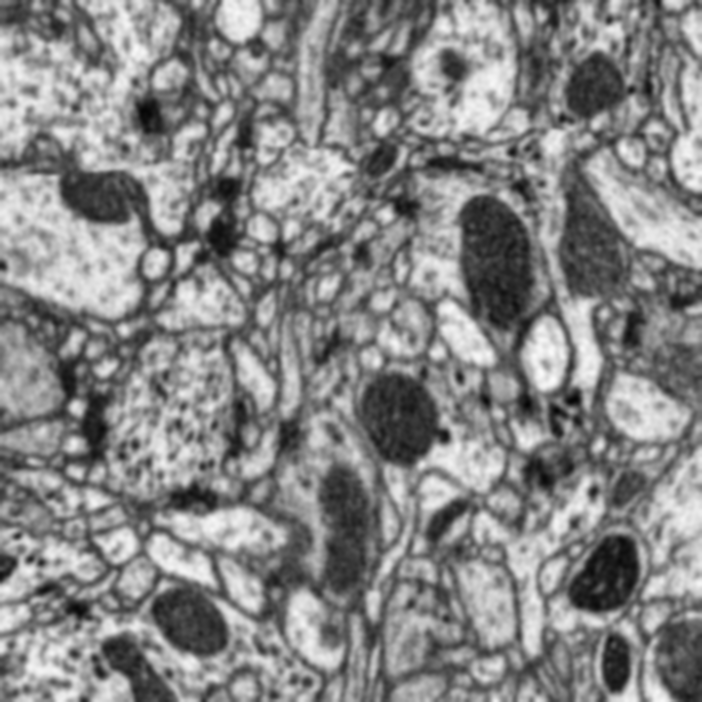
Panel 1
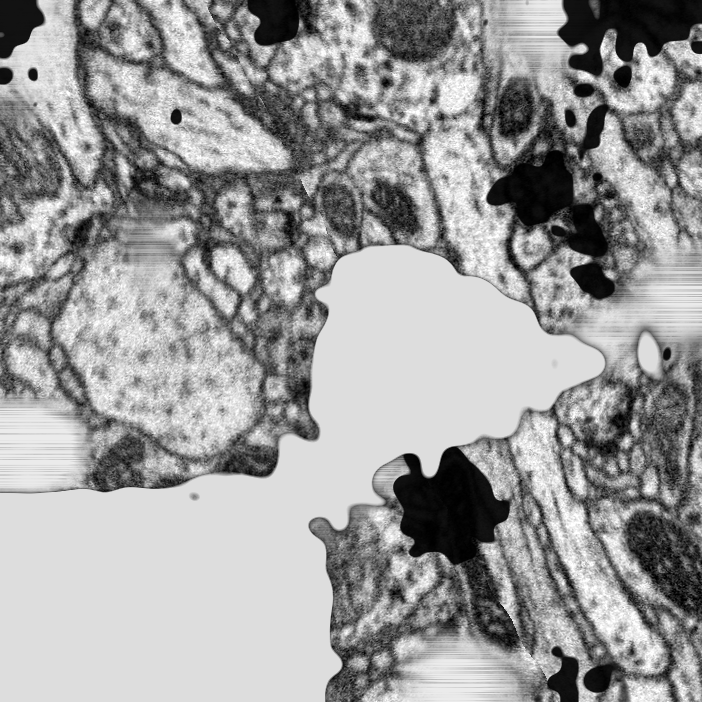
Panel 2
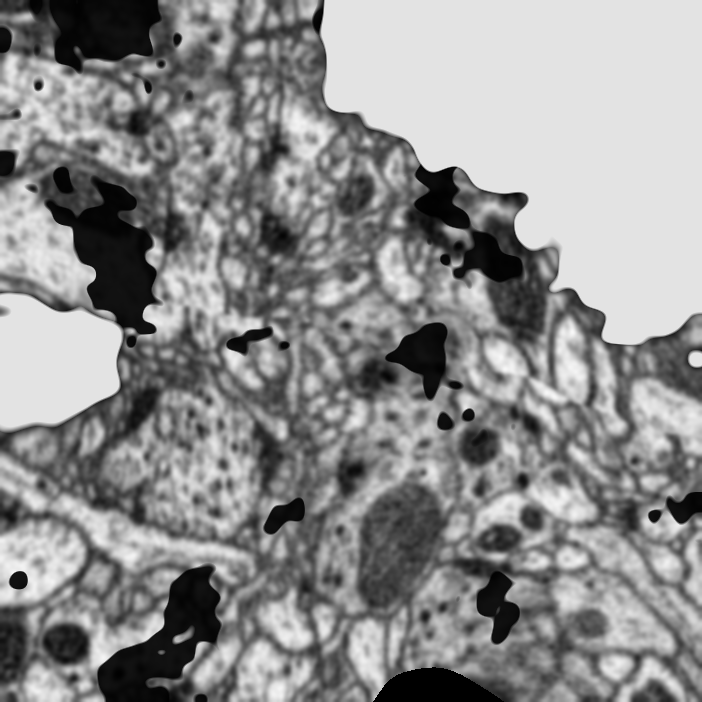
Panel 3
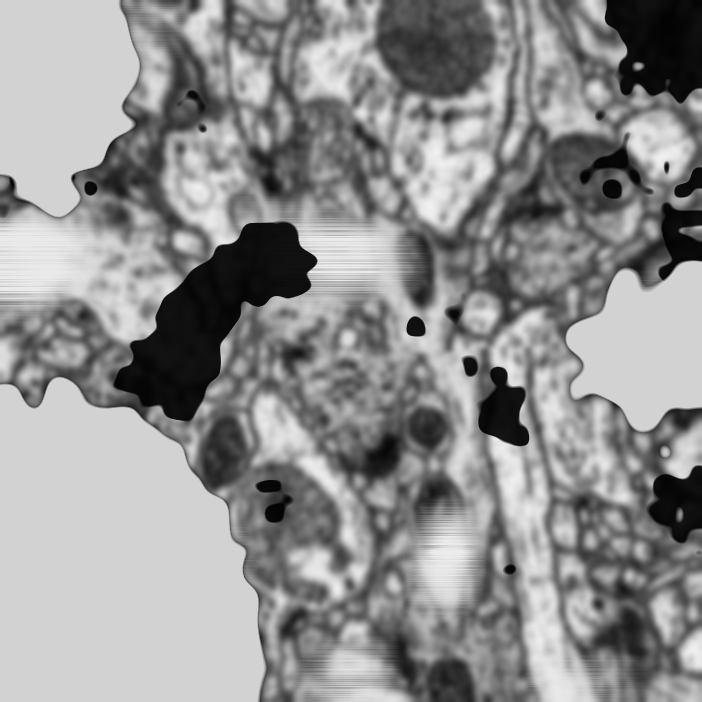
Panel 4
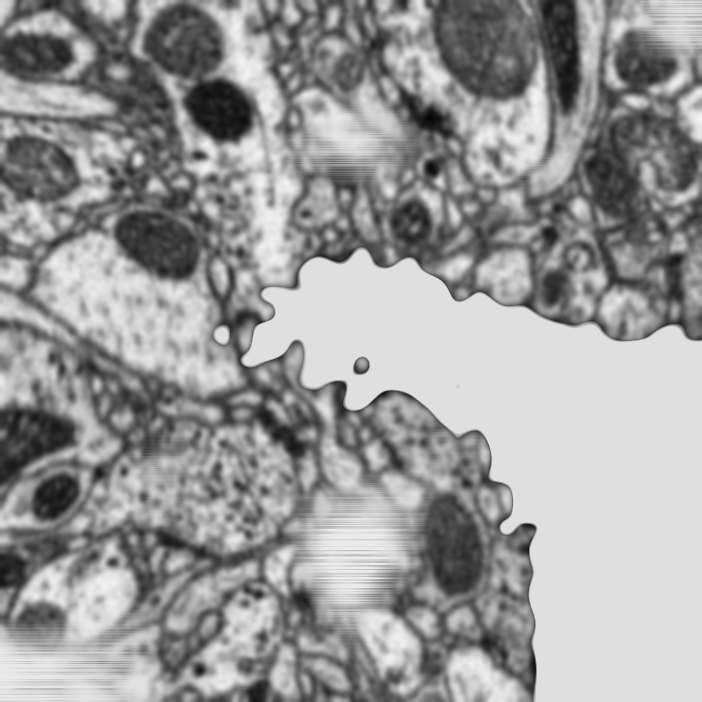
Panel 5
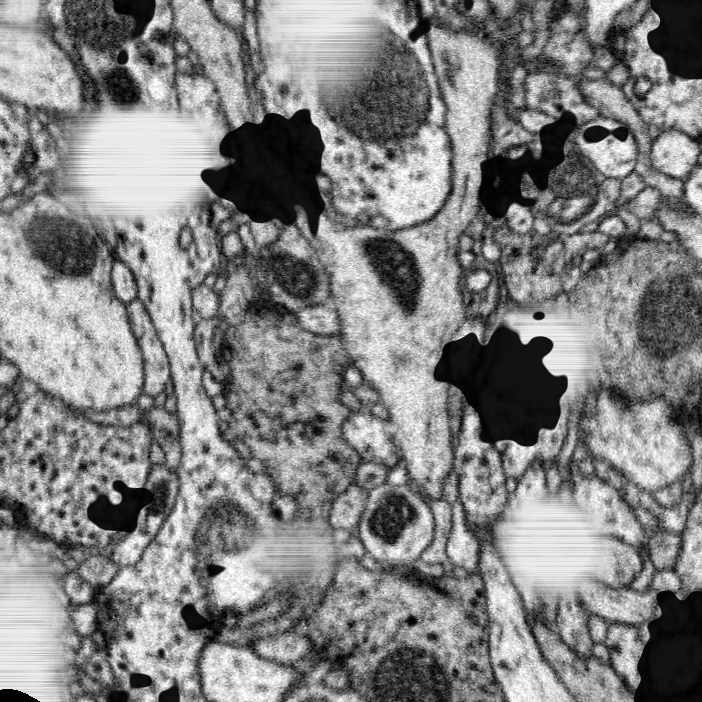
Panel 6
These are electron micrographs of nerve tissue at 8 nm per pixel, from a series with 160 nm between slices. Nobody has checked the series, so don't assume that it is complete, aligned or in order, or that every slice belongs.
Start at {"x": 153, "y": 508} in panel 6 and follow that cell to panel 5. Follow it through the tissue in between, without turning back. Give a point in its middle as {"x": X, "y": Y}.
{"x": 275, "y": 567}

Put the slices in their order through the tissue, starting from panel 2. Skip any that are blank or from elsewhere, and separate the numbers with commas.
2, 4, 6, 5, 3, 1

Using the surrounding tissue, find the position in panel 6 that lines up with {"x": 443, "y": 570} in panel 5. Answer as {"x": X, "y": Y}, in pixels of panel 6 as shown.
{"x": 282, "y": 586}

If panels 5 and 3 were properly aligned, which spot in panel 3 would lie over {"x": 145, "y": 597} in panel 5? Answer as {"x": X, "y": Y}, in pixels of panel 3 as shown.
{"x": 101, "y": 577}

